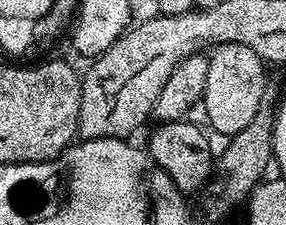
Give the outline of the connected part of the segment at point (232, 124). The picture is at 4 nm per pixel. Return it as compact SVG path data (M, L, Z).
M225 42L216 49L216 54L209 59L207 86L202 101L208 112L209 127L231 137L252 123L254 116L261 111L266 68L263 59L245 45Z

